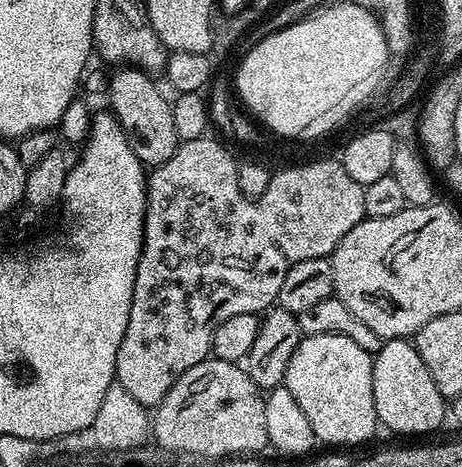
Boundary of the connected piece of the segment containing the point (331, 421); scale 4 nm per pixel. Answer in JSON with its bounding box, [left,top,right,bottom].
[285,335,379,447]

